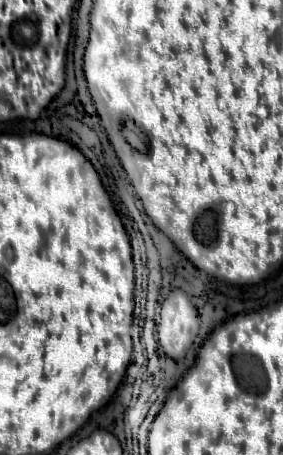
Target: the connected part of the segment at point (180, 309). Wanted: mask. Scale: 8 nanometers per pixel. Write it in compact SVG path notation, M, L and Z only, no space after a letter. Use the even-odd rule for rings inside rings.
M181 289L169 291L161 303L161 321L157 329L161 349L175 361L181 361L195 341L197 331L199 313L191 297Z

